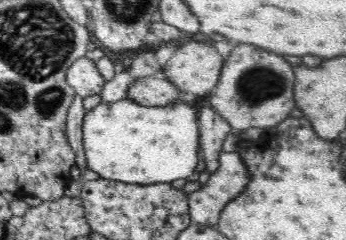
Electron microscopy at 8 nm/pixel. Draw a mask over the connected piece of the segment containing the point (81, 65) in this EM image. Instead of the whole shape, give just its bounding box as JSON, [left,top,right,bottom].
[66,56,104,98]

